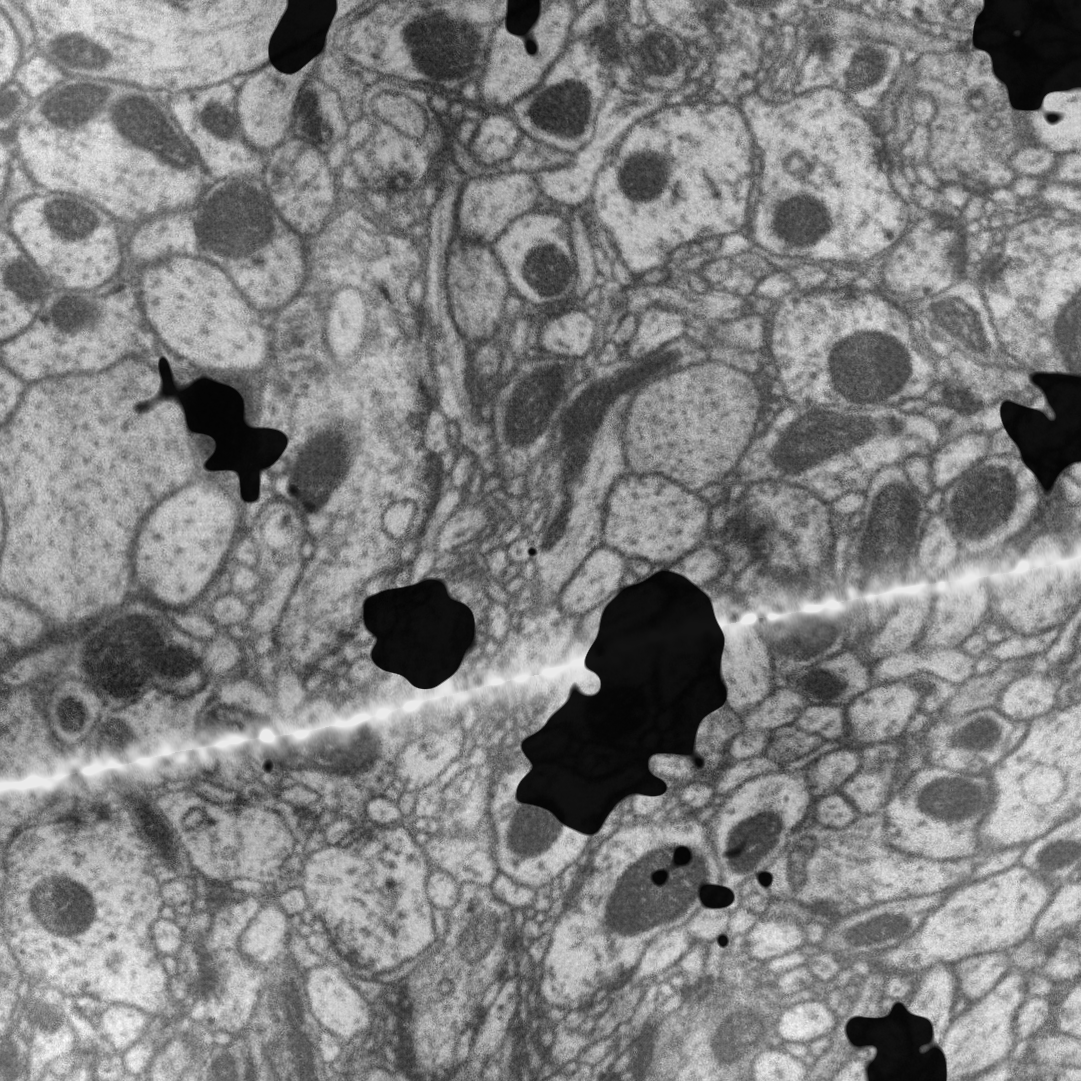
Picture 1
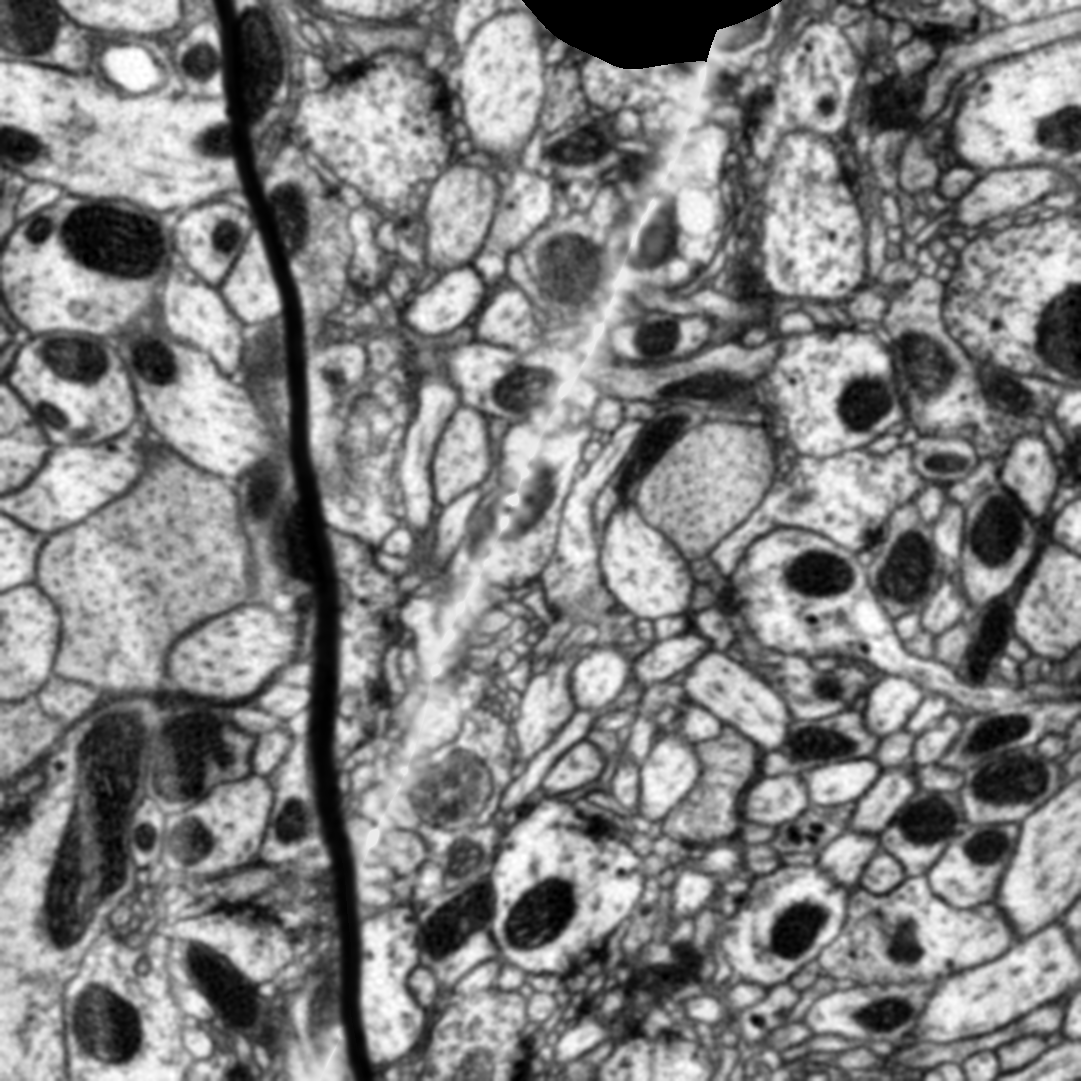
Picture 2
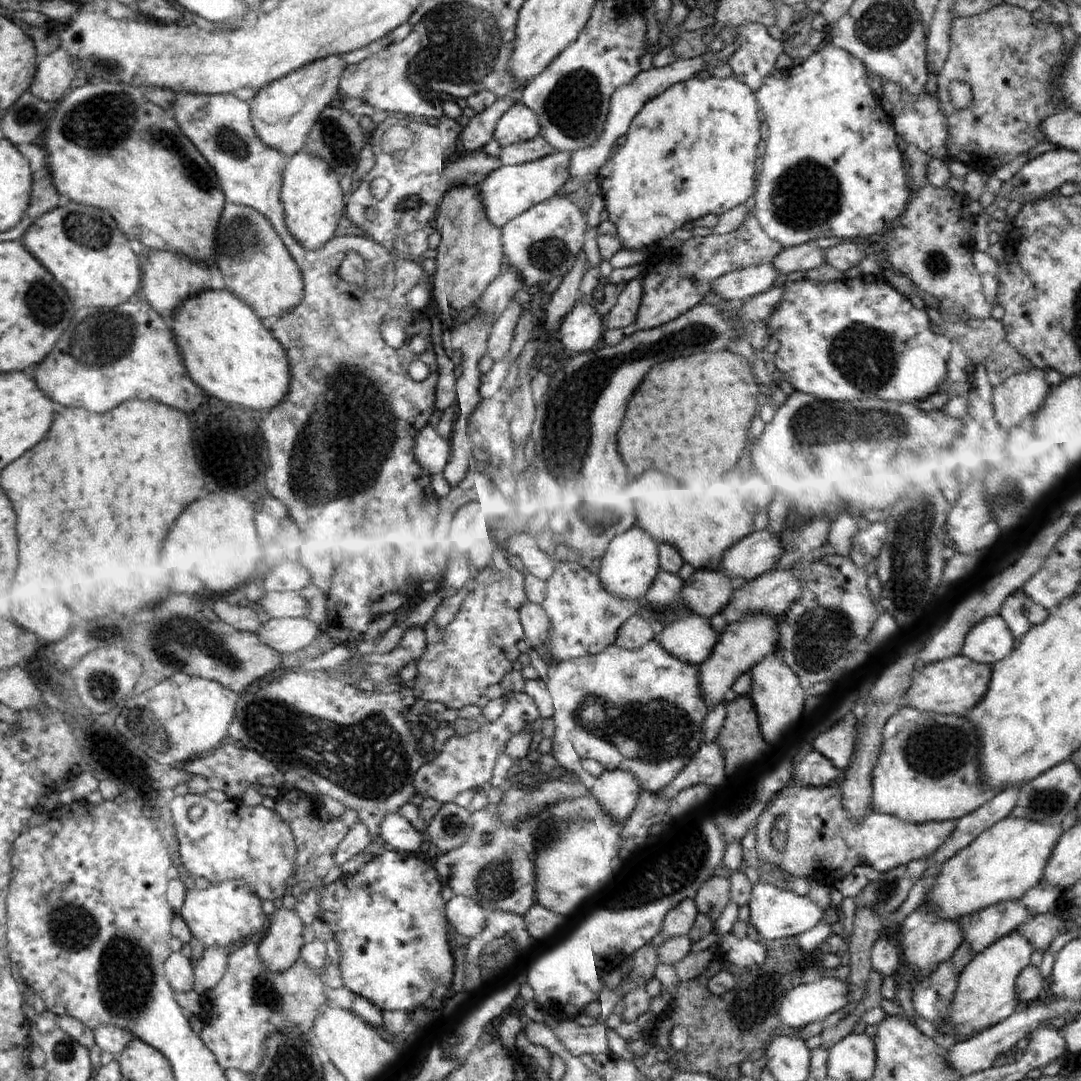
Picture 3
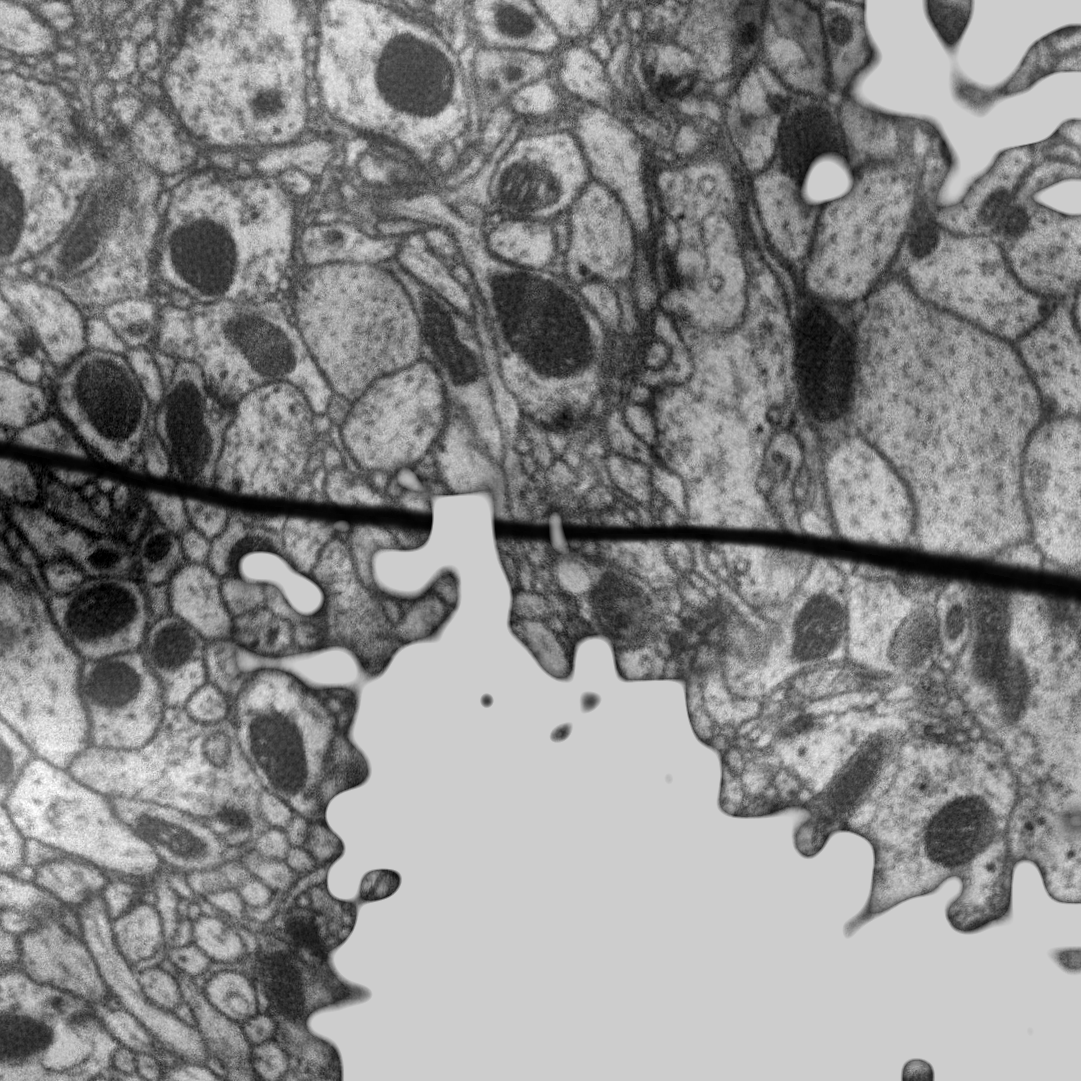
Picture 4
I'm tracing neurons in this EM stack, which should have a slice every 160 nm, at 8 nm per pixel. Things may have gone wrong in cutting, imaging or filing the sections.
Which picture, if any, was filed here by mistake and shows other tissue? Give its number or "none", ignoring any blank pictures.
none

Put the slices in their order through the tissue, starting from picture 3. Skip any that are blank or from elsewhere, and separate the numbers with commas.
3, 1, 4, 2

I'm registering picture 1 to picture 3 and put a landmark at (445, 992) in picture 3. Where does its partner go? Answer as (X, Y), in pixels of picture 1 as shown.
(434, 959)

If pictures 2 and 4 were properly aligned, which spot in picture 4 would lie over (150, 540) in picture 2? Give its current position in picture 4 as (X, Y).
(930, 356)

